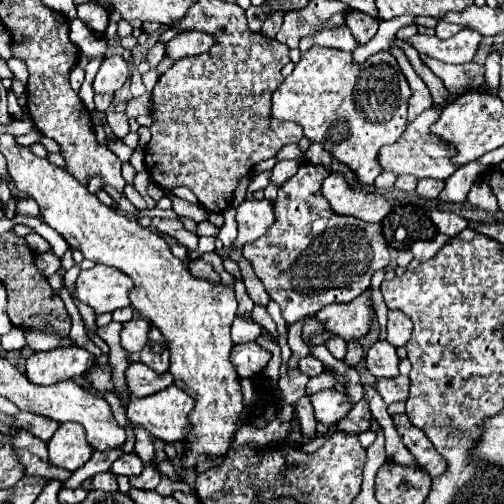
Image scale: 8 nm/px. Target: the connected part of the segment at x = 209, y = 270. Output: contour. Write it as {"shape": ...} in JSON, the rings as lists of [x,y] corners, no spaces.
{"shape":[[[201,258],[189,262],[187,268],[189,268],[191,276],[195,276],[195,278],[205,278],[205,280],[209,280],[209,282],[221,282],[221,278],[219,278],[219,274],[215,272],[215,268],[213,268],[209,262],[201,260]]]}

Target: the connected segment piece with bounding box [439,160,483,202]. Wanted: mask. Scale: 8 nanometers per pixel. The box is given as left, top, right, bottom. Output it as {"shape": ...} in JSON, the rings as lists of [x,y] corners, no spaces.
{"shape":[[[479,160],[461,166],[449,180],[445,180],[445,190],[439,194],[439,200],[441,202],[465,202],[467,192],[473,186],[481,170],[483,166],[479,164]]]}

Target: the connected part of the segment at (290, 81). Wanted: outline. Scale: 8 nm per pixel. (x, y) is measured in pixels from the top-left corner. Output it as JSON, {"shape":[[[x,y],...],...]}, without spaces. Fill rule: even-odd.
{"shape":[[[313,46],[301,54],[293,74],[273,92],[271,118],[301,124],[303,134],[311,142],[323,144],[335,160],[347,164],[361,184],[373,184],[381,174],[377,150],[393,144],[405,132],[409,96],[411,88],[387,50],[357,64],[351,52]]]}

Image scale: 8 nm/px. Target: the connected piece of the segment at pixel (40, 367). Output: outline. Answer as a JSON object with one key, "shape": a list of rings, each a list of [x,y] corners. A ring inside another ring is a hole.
{"shape":[[[77,346],[53,348],[47,352],[35,352],[27,360],[27,378],[39,386],[51,386],[61,380],[85,374],[95,364],[95,356]]]}

